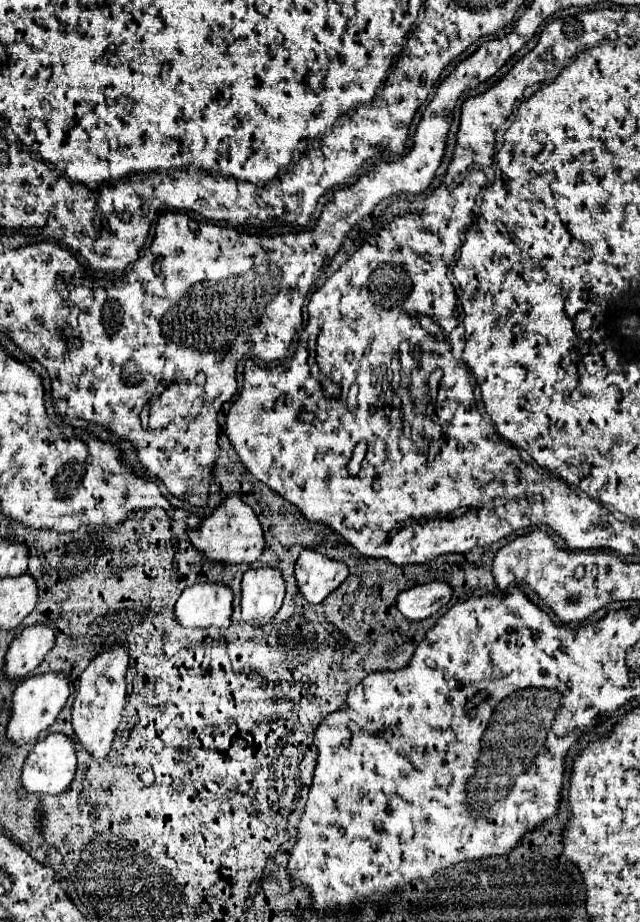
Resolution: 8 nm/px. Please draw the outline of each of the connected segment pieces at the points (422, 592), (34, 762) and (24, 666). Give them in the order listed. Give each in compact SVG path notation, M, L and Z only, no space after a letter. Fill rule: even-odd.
M443 581L415 585L405 593L399 593L397 609L407 617L407 621L423 621L447 605L451 595L451 587Z
M51 733L47 739L37 741L33 751L25 759L21 783L23 783L27 793L35 793L35 795L37 793L39 795L59 795L61 791L65 791L71 785L71 781L75 777L75 769L77 769L77 757L75 757L75 745L73 745L73 741L63 737L61 733Z
M47 625L25 627L11 643L5 655L3 673L11 681L19 681L27 677L47 655L47 651L55 643L55 633Z

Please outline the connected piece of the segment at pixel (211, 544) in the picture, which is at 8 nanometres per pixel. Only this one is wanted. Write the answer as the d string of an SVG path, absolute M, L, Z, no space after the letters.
M237 495L227 497L215 509L215 513L211 513L207 519L203 519L203 523L199 527L193 527L189 531L189 539L195 545L195 549L199 549L199 553L203 553L203 557L207 557L207 561L225 563L225 565L239 565L239 563L253 565L261 557L263 543L265 543L259 519L255 517L253 509L249 505L245 505Z

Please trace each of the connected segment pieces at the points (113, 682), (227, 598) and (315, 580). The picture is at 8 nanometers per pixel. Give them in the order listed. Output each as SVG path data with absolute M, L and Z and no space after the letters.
M113 649L97 655L89 667L83 671L79 679L79 689L73 701L73 731L77 743L97 761L107 759L115 731L121 723L123 701L125 701L125 671L129 665L129 657L123 649Z
M217 583L193 585L175 603L175 621L181 627L229 627L233 593Z
M301 551L295 563L295 581L299 593L309 603L321 603L331 591L335 591L347 577L345 563L329 559L317 551Z

